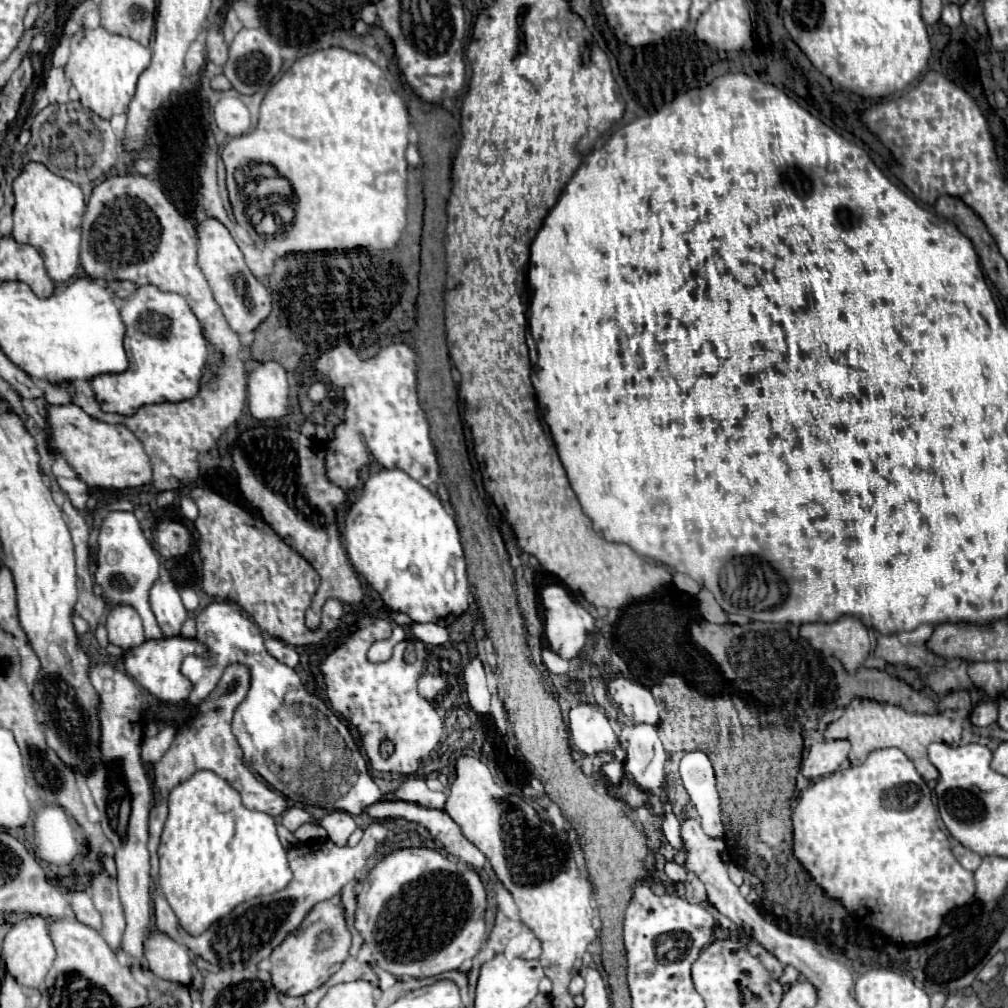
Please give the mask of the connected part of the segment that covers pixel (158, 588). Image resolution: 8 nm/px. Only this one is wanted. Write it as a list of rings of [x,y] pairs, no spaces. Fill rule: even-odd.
[[[159,579],[151,589],[149,603],[151,603],[151,611],[157,619],[163,635],[165,637],[179,635],[181,625],[187,619],[187,609],[181,603],[177,585],[171,579],[169,581]]]

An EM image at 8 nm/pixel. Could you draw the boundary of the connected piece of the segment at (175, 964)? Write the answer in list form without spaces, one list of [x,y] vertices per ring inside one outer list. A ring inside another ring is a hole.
[[[161,931],[149,933],[145,939],[145,959],[149,963],[149,969],[169,981],[177,981],[183,985],[193,983],[191,975],[191,959],[189,959],[189,949]]]

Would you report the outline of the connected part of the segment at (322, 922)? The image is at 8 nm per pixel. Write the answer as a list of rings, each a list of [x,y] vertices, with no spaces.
[[[317,903],[303,919],[301,927],[287,935],[287,939],[271,953],[271,979],[279,993],[287,997],[301,997],[321,987],[347,959],[351,947],[351,933],[347,931],[343,909],[339,903]]]

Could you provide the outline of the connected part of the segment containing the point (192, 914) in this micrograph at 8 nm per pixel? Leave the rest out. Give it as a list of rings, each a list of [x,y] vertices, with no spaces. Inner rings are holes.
[[[197,771],[191,779],[183,781],[181,785],[177,785],[171,795],[169,795],[169,817],[167,817],[167,823],[165,823],[165,829],[163,829],[163,835],[161,835],[161,845],[159,845],[159,887],[161,887],[161,893],[165,895],[167,903],[171,905],[171,909],[175,911],[177,919],[179,919],[179,925],[189,933],[189,935],[201,935],[203,931],[207,931],[217,919],[229,915],[229,911],[233,911],[233,907],[253,899],[253,897],[261,897],[261,895],[273,895],[277,891],[281,891],[289,881],[291,881],[291,869],[289,869],[289,863],[287,863],[287,853],[277,837],[277,831],[275,831],[275,821],[271,815],[267,813],[261,813],[261,811],[251,811],[247,809],[243,803],[241,803],[241,797],[239,793],[227,783],[223,781],[221,777],[217,777],[213,771]]]

